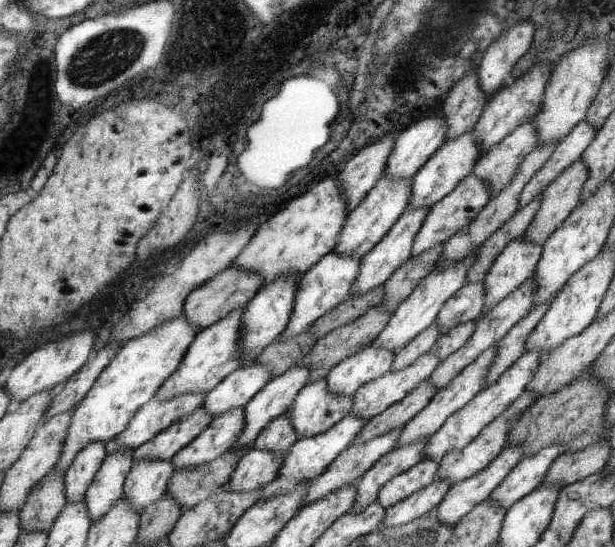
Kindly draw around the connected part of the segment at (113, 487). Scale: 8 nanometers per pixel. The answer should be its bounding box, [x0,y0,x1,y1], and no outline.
[84,449,134,522]

